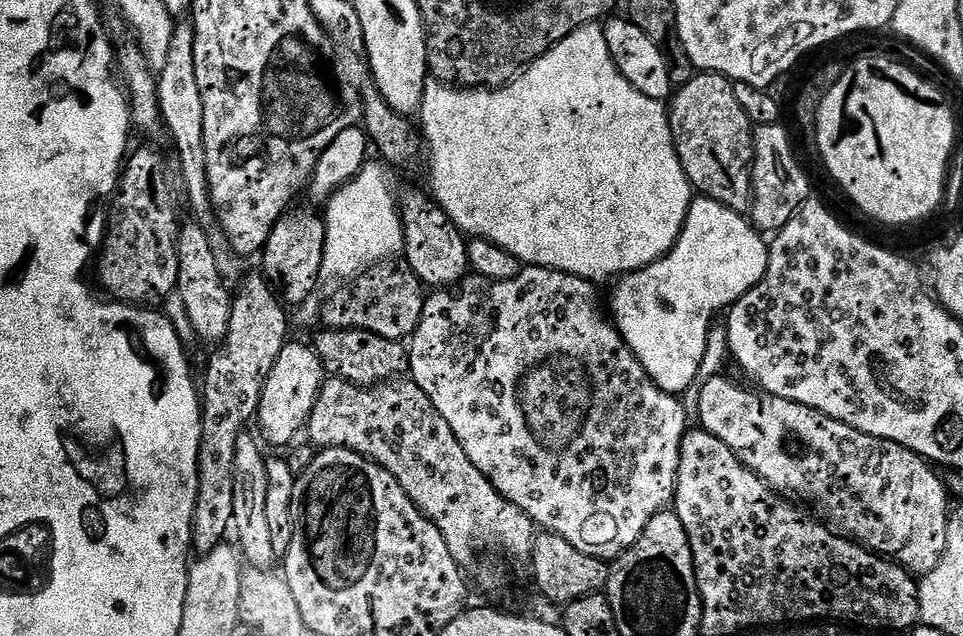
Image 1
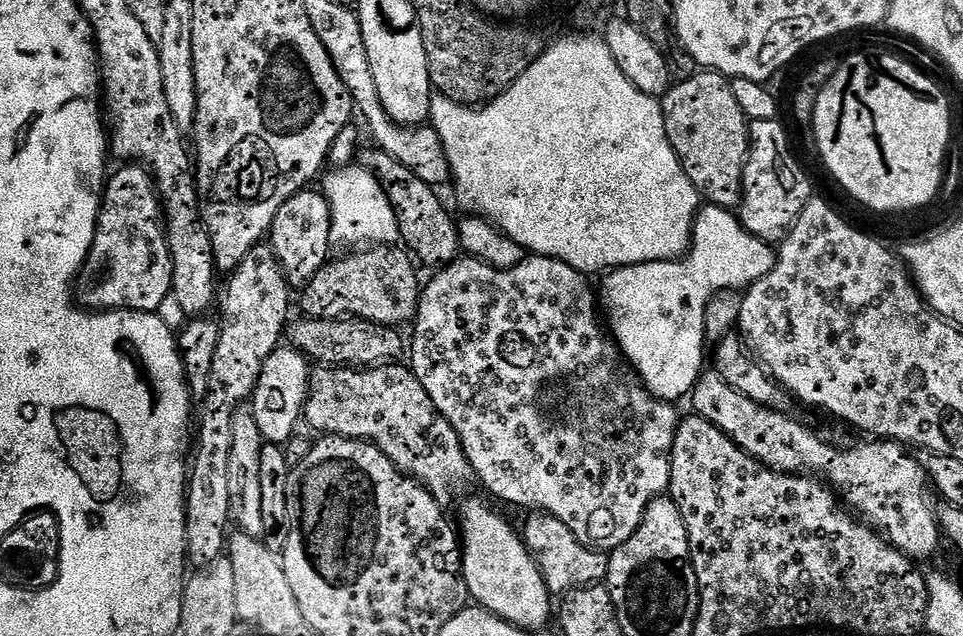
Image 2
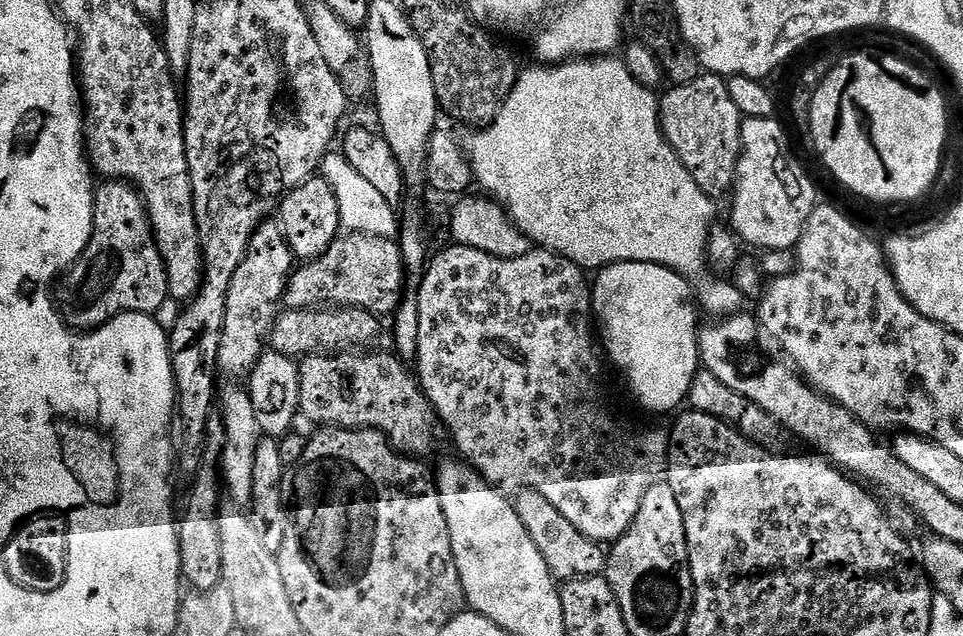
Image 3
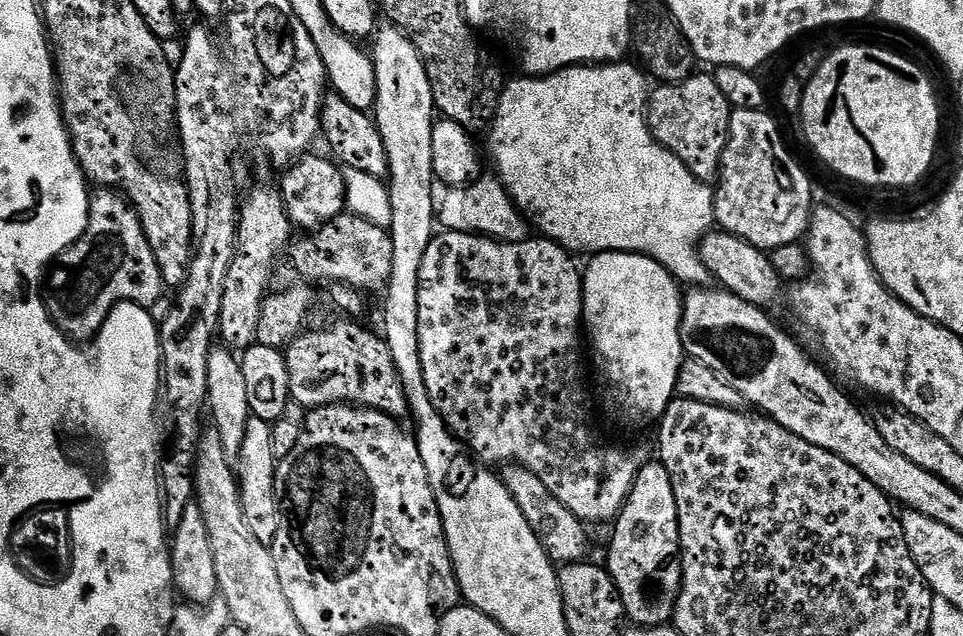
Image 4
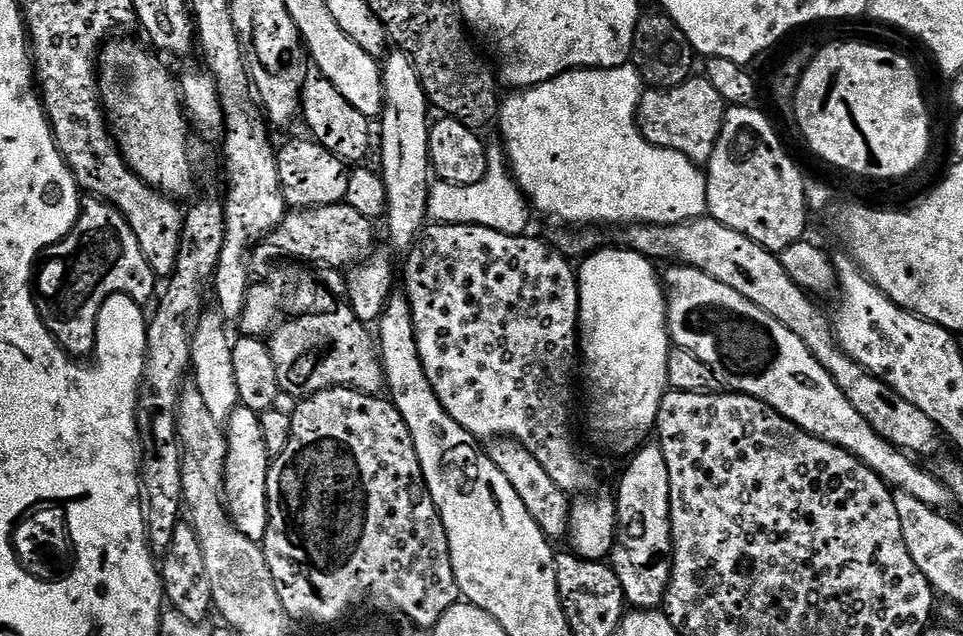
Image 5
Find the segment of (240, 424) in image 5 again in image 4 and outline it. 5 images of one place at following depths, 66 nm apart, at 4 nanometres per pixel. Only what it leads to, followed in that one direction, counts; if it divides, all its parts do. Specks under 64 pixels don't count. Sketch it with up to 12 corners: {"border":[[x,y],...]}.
{"border":[[252,416],[238,457],[240,505],[259,544],[280,525],[278,452]]}

